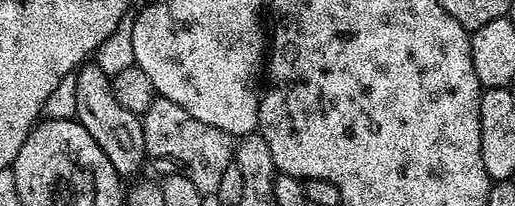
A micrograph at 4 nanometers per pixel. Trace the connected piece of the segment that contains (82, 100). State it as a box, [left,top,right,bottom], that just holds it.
[75,63,146,179]

